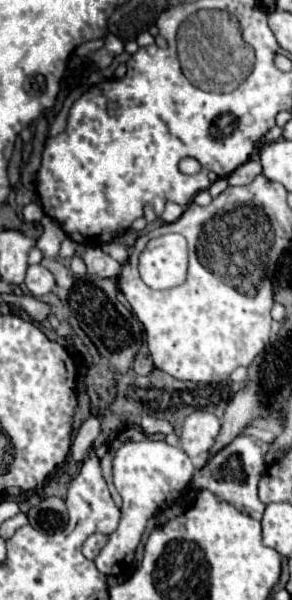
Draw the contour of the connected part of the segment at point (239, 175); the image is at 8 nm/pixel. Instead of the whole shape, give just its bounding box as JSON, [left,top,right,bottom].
[227,159,261,185]

